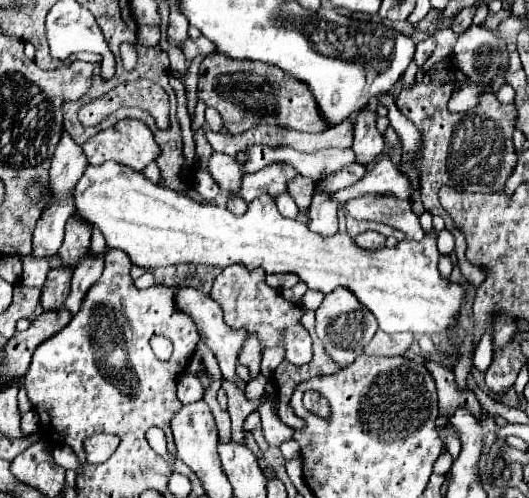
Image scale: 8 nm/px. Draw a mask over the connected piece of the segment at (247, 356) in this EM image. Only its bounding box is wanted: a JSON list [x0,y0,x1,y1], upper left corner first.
[238,346,262,380]

